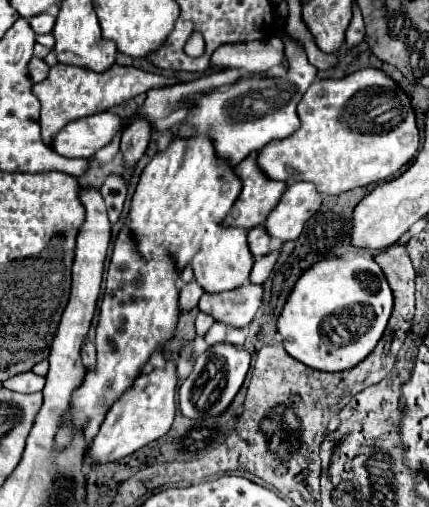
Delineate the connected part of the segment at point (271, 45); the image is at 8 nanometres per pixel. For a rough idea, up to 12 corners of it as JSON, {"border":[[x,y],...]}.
{"border":[[284,43],[220,45],[212,65],[264,73],[280,65]]}

